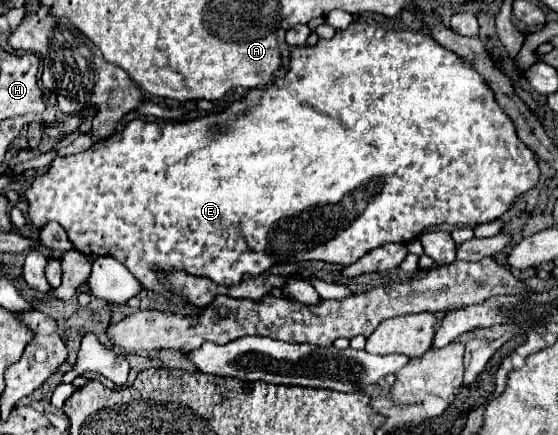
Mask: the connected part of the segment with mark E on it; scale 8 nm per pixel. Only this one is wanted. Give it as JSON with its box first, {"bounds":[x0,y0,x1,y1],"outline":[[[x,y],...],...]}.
{"bounds":[26,21,540,303],"outline":[[[352,21],[344,31],[336,31],[332,39],[320,39],[316,47],[298,47],[292,51],[290,69],[284,81],[274,81],[266,89],[250,89],[246,97],[234,101],[228,109],[218,115],[206,115],[194,121],[130,121],[120,133],[114,133],[102,141],[96,141],[88,151],[68,157],[56,157],[48,169],[48,173],[34,179],[32,187],[26,191],[26,199],[30,203],[28,217],[34,227],[42,229],[50,221],[58,221],[72,245],[96,259],[110,255],[124,263],[130,273],[142,283],[144,289],[156,291],[174,303],[182,303],[182,299],[172,297],[160,285],[154,275],[154,267],[162,271],[182,269],[190,275],[208,277],[218,285],[236,285],[240,283],[244,273],[260,275],[276,263],[286,261],[330,261],[352,265],[368,251],[382,247],[386,243],[408,243],[416,239],[426,227],[432,225],[482,225],[502,217],[514,201],[536,187],[540,179],[540,167],[536,155],[528,145],[518,139],[516,125],[496,103],[494,91],[484,83],[484,77],[460,55],[452,55],[452,51],[440,47],[430,35],[420,31],[386,31],[376,29],[368,23]]]}

